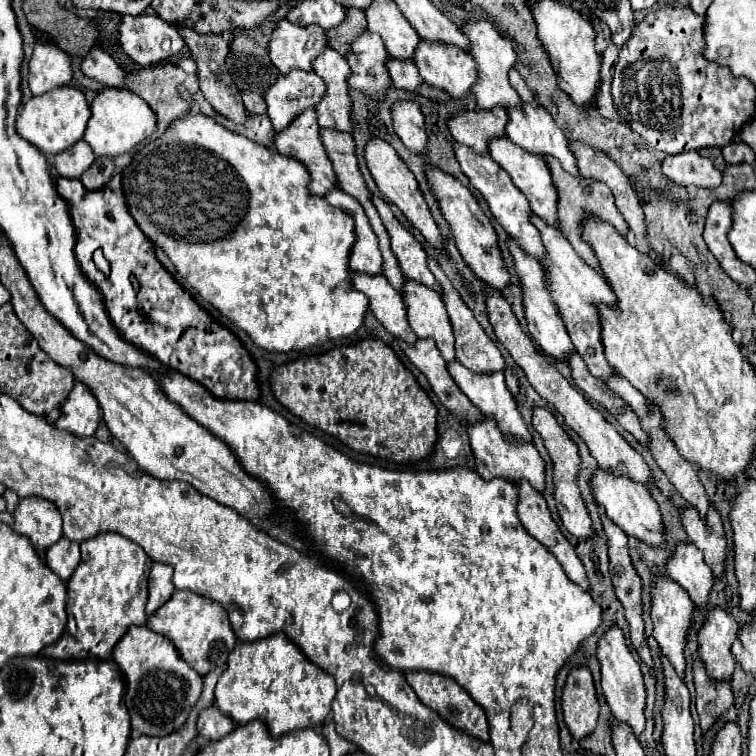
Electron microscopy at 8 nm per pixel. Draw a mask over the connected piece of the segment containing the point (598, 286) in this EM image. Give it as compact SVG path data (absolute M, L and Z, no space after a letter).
M537 216L533 218L533 222L539 228L543 246L547 250L547 262L543 266L545 274L547 274L547 284L553 294L553 302L557 304L559 314L567 326L571 342L573 342L575 350L579 352L579 356L589 366L589 372L595 378L607 382L609 378L613 378L613 374L617 376L617 372L613 372L613 366L607 362L605 352L603 352L601 306L609 306L609 308L617 306L617 298L615 298L613 290L609 290L605 280L595 270L585 266L585 262L579 258L579 254L573 250L573 246L565 238L561 238L561 234L557 234L557 230L553 230L551 226L545 226L545 222L541 222L541 218L537 218Z

